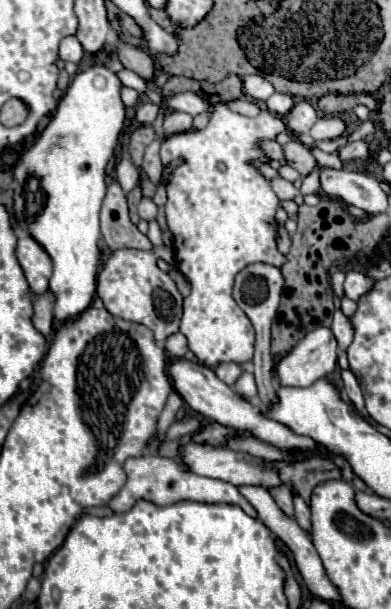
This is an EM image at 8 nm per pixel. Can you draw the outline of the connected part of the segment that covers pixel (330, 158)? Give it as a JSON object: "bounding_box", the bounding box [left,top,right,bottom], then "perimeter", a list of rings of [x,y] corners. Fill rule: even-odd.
{"bounding_box":[312,149,340,169],"perimeter":[[[312,149],[312,153],[320,153],[320,155],[316,155],[316,159],[318,159],[318,165],[320,167],[334,167],[334,169],[338,169],[340,167],[340,159],[336,157],[336,155],[330,155],[330,153],[322,153],[320,149]]]}

